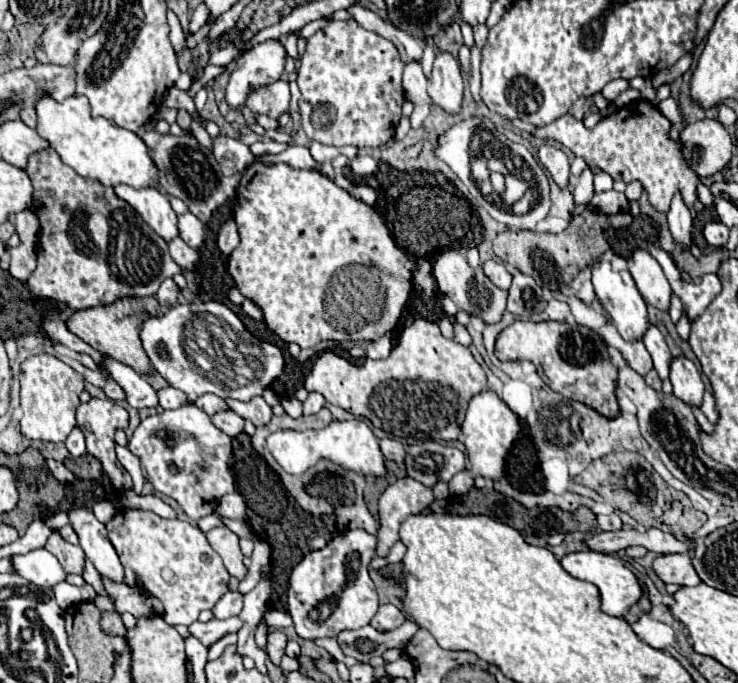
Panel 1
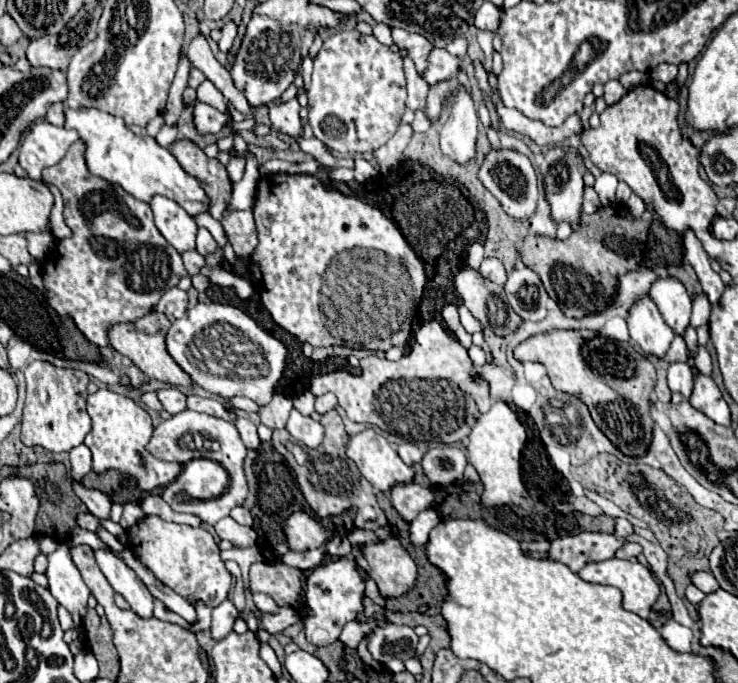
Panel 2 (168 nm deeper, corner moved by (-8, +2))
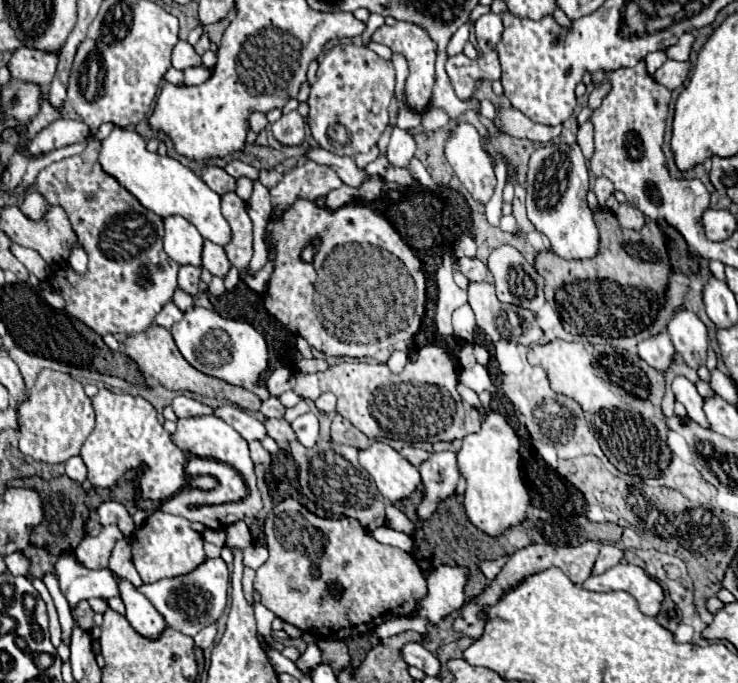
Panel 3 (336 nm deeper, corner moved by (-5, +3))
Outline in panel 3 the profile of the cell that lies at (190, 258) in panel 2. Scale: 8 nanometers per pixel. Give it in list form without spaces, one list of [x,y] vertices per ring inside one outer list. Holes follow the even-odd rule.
[[[181,265],[179,267],[179,287],[183,291],[187,291],[189,295],[195,295],[199,289],[199,275],[201,275],[201,267],[193,267],[193,265]]]

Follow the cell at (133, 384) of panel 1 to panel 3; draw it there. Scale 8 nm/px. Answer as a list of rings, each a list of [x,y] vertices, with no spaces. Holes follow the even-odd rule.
[[[177,395],[171,403],[173,411],[177,417],[193,417],[193,415],[205,415],[205,413],[213,413],[211,407],[191,399],[191,397],[185,397],[185,395]]]

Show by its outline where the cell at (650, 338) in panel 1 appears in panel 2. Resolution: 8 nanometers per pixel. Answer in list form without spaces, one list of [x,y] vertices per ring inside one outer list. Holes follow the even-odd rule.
[[[680,362],[670,364],[670,368],[668,368],[668,386],[670,386],[672,392],[678,392],[684,398],[690,398],[692,388],[694,388],[694,376],[690,372],[690,366],[680,364]]]

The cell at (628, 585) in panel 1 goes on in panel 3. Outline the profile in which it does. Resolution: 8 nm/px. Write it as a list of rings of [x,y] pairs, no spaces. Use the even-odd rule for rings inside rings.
[[[619,563],[601,575],[591,575],[585,579],[583,589],[589,591],[627,591],[639,605],[639,611],[655,617],[663,601],[661,585],[651,579],[641,567],[631,563]]]

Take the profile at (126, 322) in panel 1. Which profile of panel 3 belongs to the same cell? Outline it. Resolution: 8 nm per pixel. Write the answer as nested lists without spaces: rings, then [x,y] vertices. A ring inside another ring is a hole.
[[[151,325],[149,331],[145,331],[145,333],[129,335],[123,341],[123,353],[137,363],[141,373],[155,377],[157,381],[161,381],[163,387],[167,387],[171,391],[187,389],[187,391],[193,391],[193,393],[199,393],[199,395],[205,395],[205,397],[211,397],[211,399],[227,399],[227,401],[239,405],[245,411],[257,411],[259,405],[261,405],[261,399],[257,395],[253,395],[251,391],[247,391],[243,387],[233,387],[233,385],[229,385],[225,381],[215,379],[215,377],[207,377],[205,373],[201,373],[195,367],[191,367],[183,359],[183,355],[179,353],[179,349],[175,347],[175,341],[173,341],[169,329],[165,329],[165,327]]]

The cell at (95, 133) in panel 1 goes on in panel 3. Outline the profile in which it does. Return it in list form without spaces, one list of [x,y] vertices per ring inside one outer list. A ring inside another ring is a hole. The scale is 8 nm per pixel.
[[[113,127],[113,131],[101,141],[99,163],[107,175],[113,175],[143,207],[157,213],[159,217],[181,215],[191,221],[205,239],[217,245],[225,245],[229,241],[231,227],[221,215],[219,195],[177,159],[169,155],[163,157],[157,151],[149,151],[145,139],[137,131]]]

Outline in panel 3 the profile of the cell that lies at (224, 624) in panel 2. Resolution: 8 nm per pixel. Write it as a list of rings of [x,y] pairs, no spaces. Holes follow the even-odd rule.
[[[211,623],[209,627],[201,629],[193,639],[195,639],[195,645],[205,649],[205,647],[211,647],[213,641],[215,641],[215,635],[217,635],[217,623]]]

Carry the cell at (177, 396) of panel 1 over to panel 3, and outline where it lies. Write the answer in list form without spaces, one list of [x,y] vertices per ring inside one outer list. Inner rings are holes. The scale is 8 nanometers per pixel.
[[[221,405],[221,407],[213,407],[213,413],[223,419],[225,423],[229,423],[233,429],[237,429],[247,441],[251,439],[263,439],[267,435],[263,423],[259,423],[255,417],[251,417],[247,411],[239,409],[237,405]]]

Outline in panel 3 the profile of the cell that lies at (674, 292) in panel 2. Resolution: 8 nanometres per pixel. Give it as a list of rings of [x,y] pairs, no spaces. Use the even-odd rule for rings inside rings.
[[[679,307],[677,311],[673,311],[667,331],[671,335],[675,351],[683,355],[689,367],[697,369],[699,365],[705,365],[709,337],[705,325],[691,309]]]

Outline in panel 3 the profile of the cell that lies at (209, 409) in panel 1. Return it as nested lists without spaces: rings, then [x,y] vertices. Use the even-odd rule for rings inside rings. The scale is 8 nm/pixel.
[[[269,397],[267,401],[261,403],[259,411],[265,415],[265,417],[283,417],[285,413],[285,407],[281,405],[281,401],[277,397]]]

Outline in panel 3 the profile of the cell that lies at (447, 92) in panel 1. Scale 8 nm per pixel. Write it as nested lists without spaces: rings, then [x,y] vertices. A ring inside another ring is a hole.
[[[463,121],[447,133],[445,157],[467,191],[479,203],[487,203],[495,191],[495,173],[473,125]]]

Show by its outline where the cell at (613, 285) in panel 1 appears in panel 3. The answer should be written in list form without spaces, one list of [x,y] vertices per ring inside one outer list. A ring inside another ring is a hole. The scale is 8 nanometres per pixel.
[[[661,331],[657,335],[639,341],[637,349],[639,349],[639,357],[647,361],[651,367],[655,367],[657,371],[665,371],[673,363],[675,349],[667,331]]]

